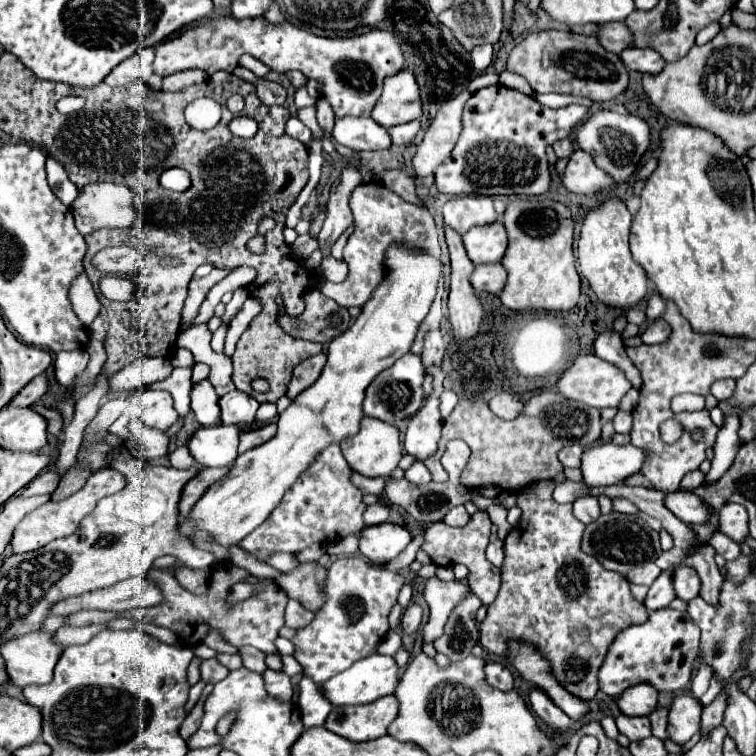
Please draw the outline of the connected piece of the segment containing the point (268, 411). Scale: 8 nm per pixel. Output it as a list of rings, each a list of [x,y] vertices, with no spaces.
[[[264,403],[264,405],[260,405],[260,409],[256,413],[256,421],[266,423],[266,421],[272,421],[276,415],[278,415],[276,403]]]

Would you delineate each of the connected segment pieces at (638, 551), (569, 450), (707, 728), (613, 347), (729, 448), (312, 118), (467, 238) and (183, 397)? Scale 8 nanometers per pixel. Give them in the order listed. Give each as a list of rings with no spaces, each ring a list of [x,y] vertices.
[[[614,511],[608,515],[600,515],[594,523],[586,525],[584,537],[582,537],[582,549],[584,553],[596,557],[604,565],[604,569],[616,571],[622,575],[626,575],[632,567],[640,563],[656,561],[662,553],[658,533],[652,531],[640,517],[614,513]]]
[[[568,445],[568,447],[560,449],[558,461],[564,467],[580,467],[580,453],[584,453],[584,449],[580,445]]]
[[[720,693],[718,699],[716,699],[712,705],[704,707],[702,725],[700,725],[700,733],[702,733],[702,735],[708,735],[712,729],[716,729],[718,725],[722,725],[724,709],[726,709],[726,693]]]
[[[606,329],[602,331],[596,339],[594,339],[594,353],[598,357],[602,357],[604,361],[618,365],[620,369],[624,369],[626,377],[632,381],[632,385],[636,389],[640,389],[642,379],[640,379],[640,371],[634,367],[634,363],[630,361],[630,357],[626,355],[626,347],[622,343],[622,335],[616,333],[614,329]]]
[[[724,415],[724,425],[718,431],[716,445],[714,445],[714,459],[712,459],[712,469],[706,475],[706,483],[712,483],[722,477],[722,473],[732,465],[736,451],[740,447],[738,439],[738,429],[740,429],[740,415]]]
[[[312,105],[312,107],[302,107],[302,109],[298,109],[296,115],[298,115],[298,117],[312,129],[314,135],[324,137],[322,129],[320,129],[320,125],[318,125],[318,121],[316,121],[316,107],[314,107],[314,105]]]
[[[500,221],[486,227],[472,227],[462,239],[466,253],[474,265],[498,263],[508,247],[506,229]]]
[[[174,369],[166,379],[154,383],[152,387],[170,391],[174,397],[174,409],[180,415],[188,415],[188,411],[190,411],[190,389],[192,389],[190,377],[192,377],[190,369]]]

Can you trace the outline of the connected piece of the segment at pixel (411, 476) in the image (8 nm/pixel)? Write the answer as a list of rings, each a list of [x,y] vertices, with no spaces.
[[[414,463],[414,465],[406,471],[406,477],[408,477],[408,481],[412,481],[412,483],[416,483],[416,485],[424,485],[424,483],[430,483],[430,481],[432,481],[432,477],[430,477],[428,469],[424,467],[424,463]]]

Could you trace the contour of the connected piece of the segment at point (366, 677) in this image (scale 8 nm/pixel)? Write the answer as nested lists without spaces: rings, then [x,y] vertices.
[[[372,655],[372,657],[364,657],[360,661],[356,661],[350,669],[346,669],[344,673],[338,673],[336,677],[328,679],[324,683],[324,697],[334,703],[334,705],[362,705],[362,703],[372,703],[380,697],[386,695],[394,695],[396,687],[398,687],[398,665],[394,661],[394,657],[388,655]]]

